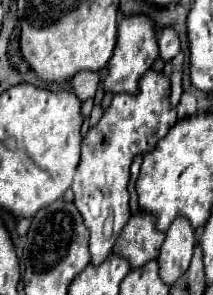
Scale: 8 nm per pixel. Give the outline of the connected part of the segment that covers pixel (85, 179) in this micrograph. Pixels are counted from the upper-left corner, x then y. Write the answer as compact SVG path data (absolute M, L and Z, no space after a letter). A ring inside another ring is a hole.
M148 71L140 81L140 91L136 95L118 93L112 99L112 105L104 111L100 125L88 131L82 141L82 157L76 169L76 177L72 183L74 205L78 207L84 225L90 229L90 253L92 265L100 265L110 253L112 247L130 219L130 165L136 155L148 153L170 129L176 121L176 109L170 107L168 101L170 81L164 73ZM112 217L112 233L106 235L104 225L106 219Z

